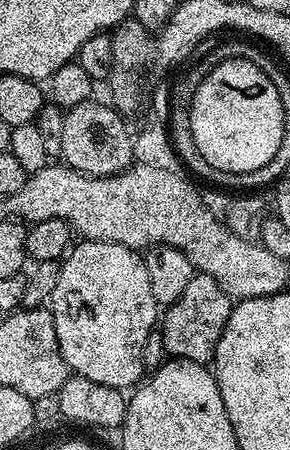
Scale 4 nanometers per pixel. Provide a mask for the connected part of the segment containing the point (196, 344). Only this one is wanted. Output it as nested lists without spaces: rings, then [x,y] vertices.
[[[197,273],[185,293],[161,315],[161,334],[163,349],[168,356],[176,359],[188,359],[207,365],[214,360],[217,341],[221,341],[221,333],[225,329],[225,321],[229,321],[229,313],[233,306],[230,295],[223,291],[212,275]]]

